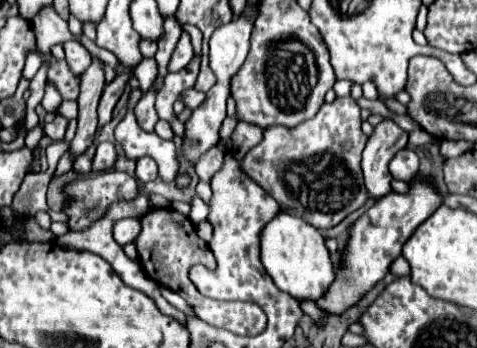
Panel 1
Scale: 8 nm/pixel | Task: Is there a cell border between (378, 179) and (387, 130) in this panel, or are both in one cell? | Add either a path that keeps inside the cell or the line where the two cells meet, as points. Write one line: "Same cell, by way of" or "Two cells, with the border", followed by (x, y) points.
Same cell, by way of (384, 154)

